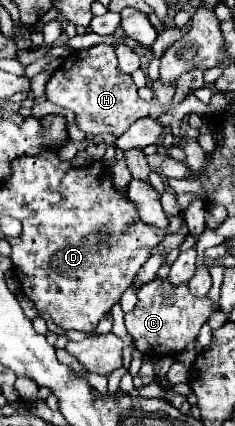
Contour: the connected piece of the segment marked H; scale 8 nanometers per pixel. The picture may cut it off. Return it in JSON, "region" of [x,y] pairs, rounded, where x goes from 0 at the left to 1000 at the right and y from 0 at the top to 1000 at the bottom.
{"region":[[[417,103],[323,122],[332,127],[306,127],[264,146],[196,197],[196,230],[221,244],[306,258],[323,268],[323,296],[349,310],[511,319],[570,282],[630,272],[638,244],[587,230],[587,207],[562,178],[502,164],[485,108]]]}

